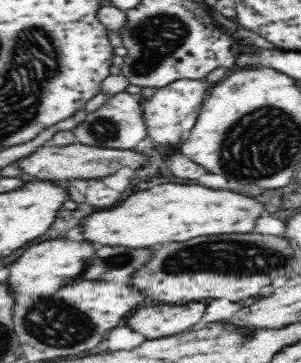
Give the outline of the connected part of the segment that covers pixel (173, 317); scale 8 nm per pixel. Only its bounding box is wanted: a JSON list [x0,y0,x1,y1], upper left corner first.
[128,301,207,339]

